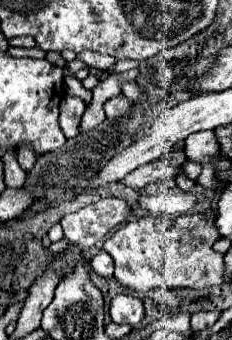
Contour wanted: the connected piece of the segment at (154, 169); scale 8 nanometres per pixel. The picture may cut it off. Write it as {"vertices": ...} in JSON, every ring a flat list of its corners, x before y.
{"vertices":[[153,160,149,164,133,170,121,182,125,186,131,186,131,188,143,188,143,186,147,186,151,182,157,182,157,180,163,180,163,178,169,178,169,176,177,176,181,172,183,172,183,164,181,166,169,166,163,160]]}

